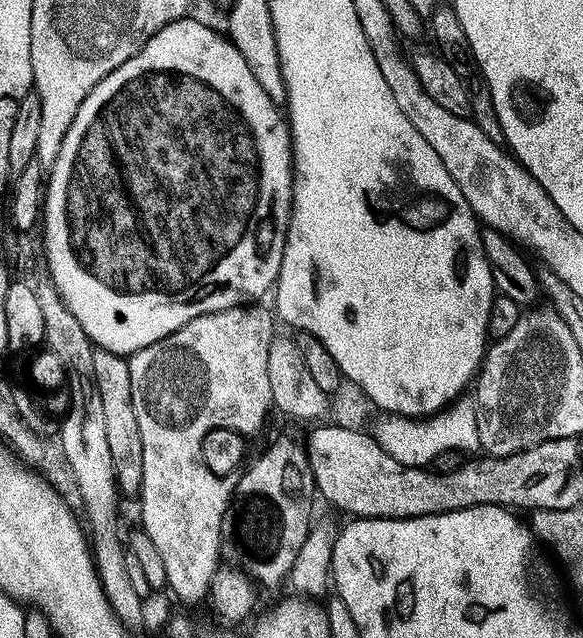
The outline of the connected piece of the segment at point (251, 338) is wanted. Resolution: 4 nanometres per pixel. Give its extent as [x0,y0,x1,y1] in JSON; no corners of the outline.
[129,303,276,605]

